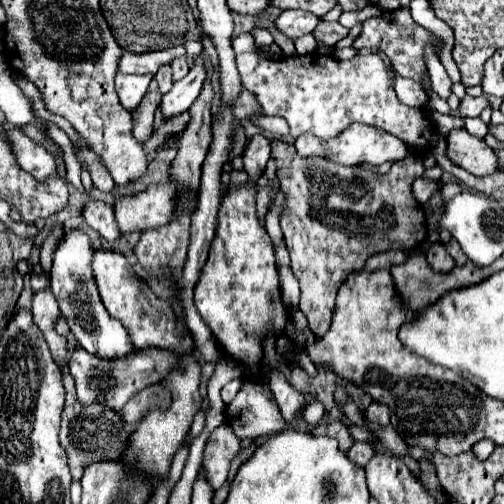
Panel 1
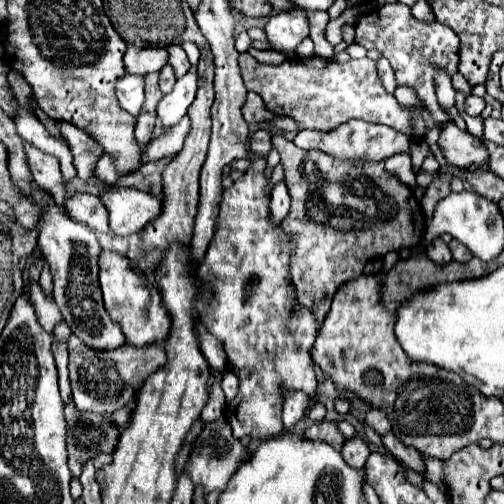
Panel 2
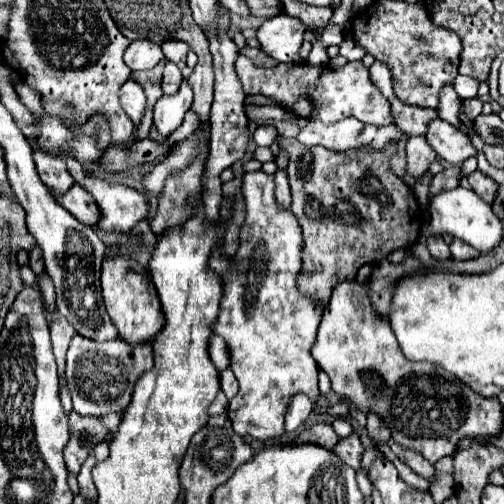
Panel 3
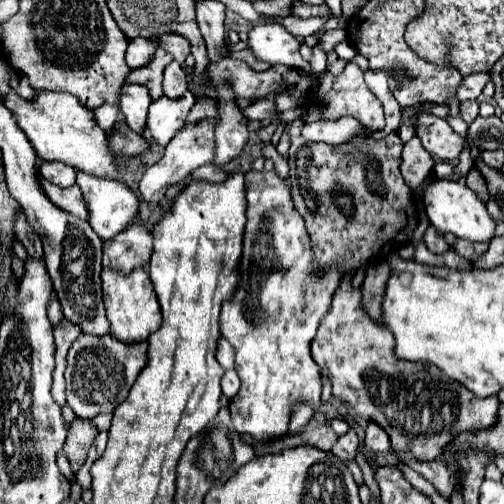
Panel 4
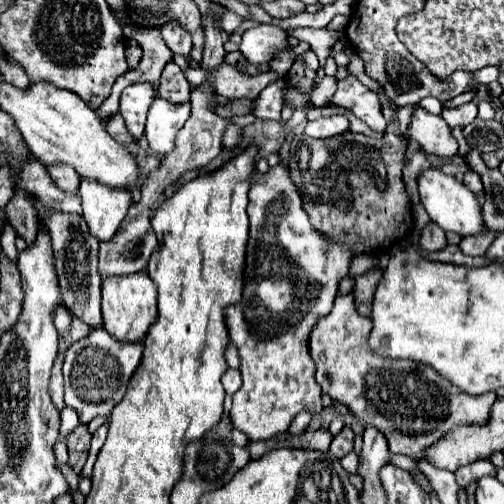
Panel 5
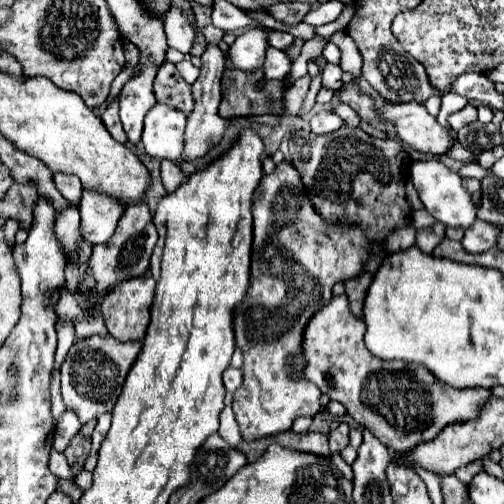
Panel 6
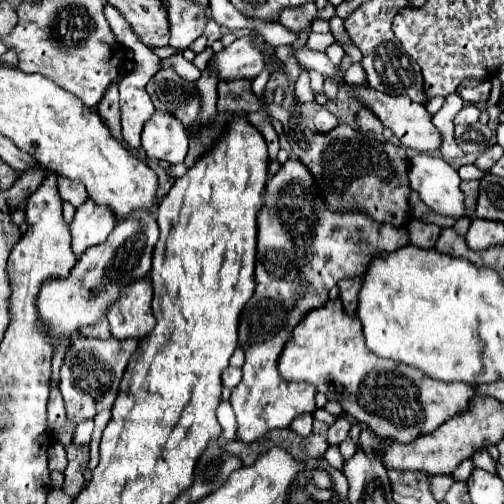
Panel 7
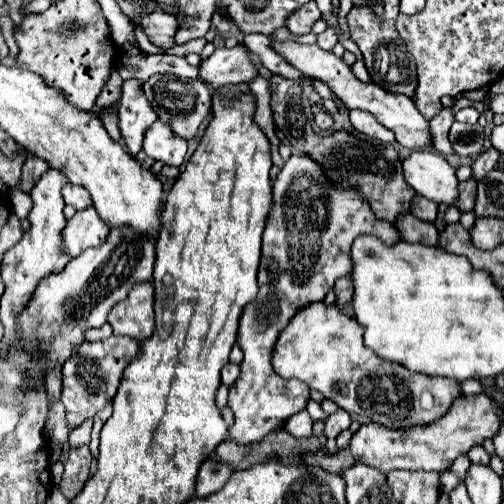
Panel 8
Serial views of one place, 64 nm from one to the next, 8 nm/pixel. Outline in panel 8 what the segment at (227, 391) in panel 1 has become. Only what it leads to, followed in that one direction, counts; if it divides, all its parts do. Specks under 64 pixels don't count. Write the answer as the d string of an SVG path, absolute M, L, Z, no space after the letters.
M226 364L226 366L222 368L222 384L232 386L232 384L236 382L238 374L240 374L240 366L236 366L236 364Z

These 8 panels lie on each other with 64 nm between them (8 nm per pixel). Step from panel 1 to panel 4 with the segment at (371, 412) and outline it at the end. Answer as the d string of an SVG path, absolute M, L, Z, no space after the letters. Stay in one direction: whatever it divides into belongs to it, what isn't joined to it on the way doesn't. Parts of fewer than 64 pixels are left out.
M370 420L368 428L366 428L366 448L370 448L372 452L390 452L390 440L388 434L384 432L384 428L380 428L374 420Z

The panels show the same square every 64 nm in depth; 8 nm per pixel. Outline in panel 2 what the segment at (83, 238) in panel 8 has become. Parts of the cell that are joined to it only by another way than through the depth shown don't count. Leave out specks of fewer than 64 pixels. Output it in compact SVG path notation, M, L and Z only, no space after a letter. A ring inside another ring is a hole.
M18 108L18 116L14 118L14 124L18 128L18 134L24 140L28 140L30 144L34 144L36 148L40 148L42 152L52 154L52 156L56 156L60 160L60 168L62 168L64 180L76 176L76 168L72 164L72 152L70 152L68 144L66 142L60 142L60 140L54 140L46 132L44 124L34 114L30 114L24 108ZM104 188L100 200L110 212L112 232L118 236L130 236L160 216L164 194L148 194L130 188Z

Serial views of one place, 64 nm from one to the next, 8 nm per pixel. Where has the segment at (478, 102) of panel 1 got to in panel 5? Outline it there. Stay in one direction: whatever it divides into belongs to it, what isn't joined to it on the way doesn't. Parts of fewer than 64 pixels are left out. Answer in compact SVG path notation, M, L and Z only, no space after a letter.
M474 102L462 104L458 108L444 108L440 114L452 128L454 126L468 126L476 116L478 116L478 108Z

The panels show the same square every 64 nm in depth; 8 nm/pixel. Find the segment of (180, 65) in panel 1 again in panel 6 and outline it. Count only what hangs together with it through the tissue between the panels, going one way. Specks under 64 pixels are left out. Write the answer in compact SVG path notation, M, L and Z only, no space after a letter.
M176 8L168 10L168 16L164 16L164 32L170 48L180 50L182 54L190 52L194 42L194 32L188 20L184 20L184 14L176 12Z

